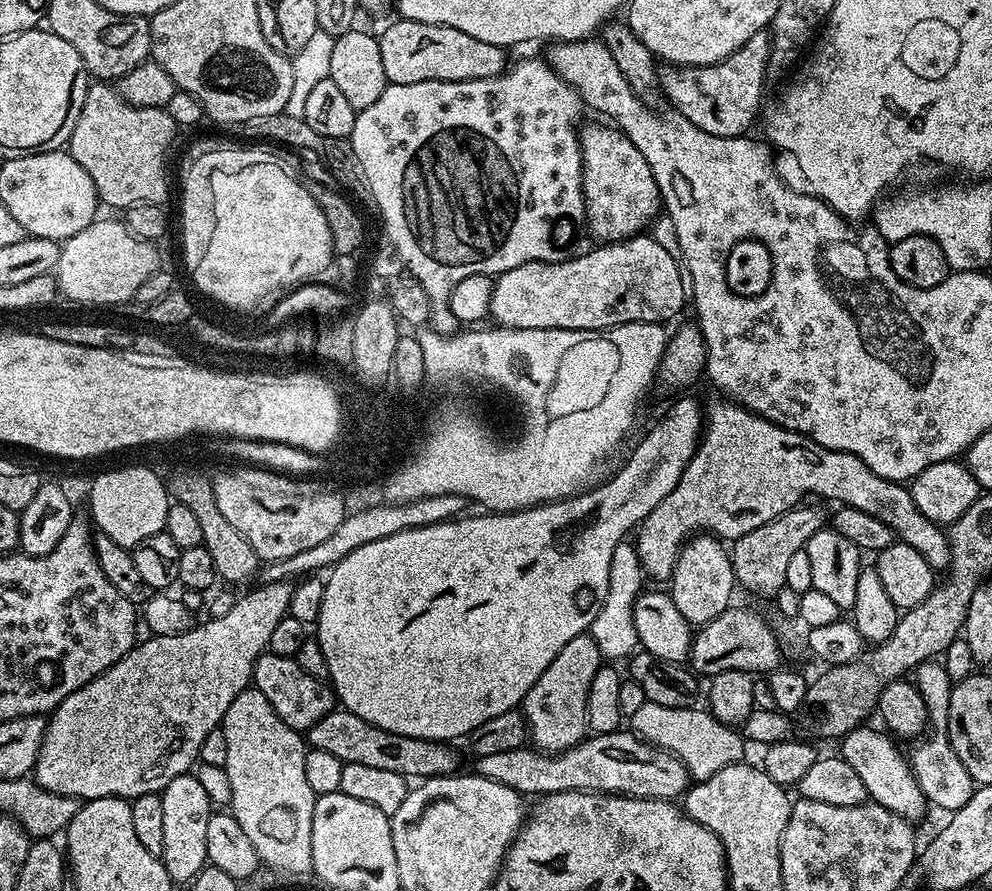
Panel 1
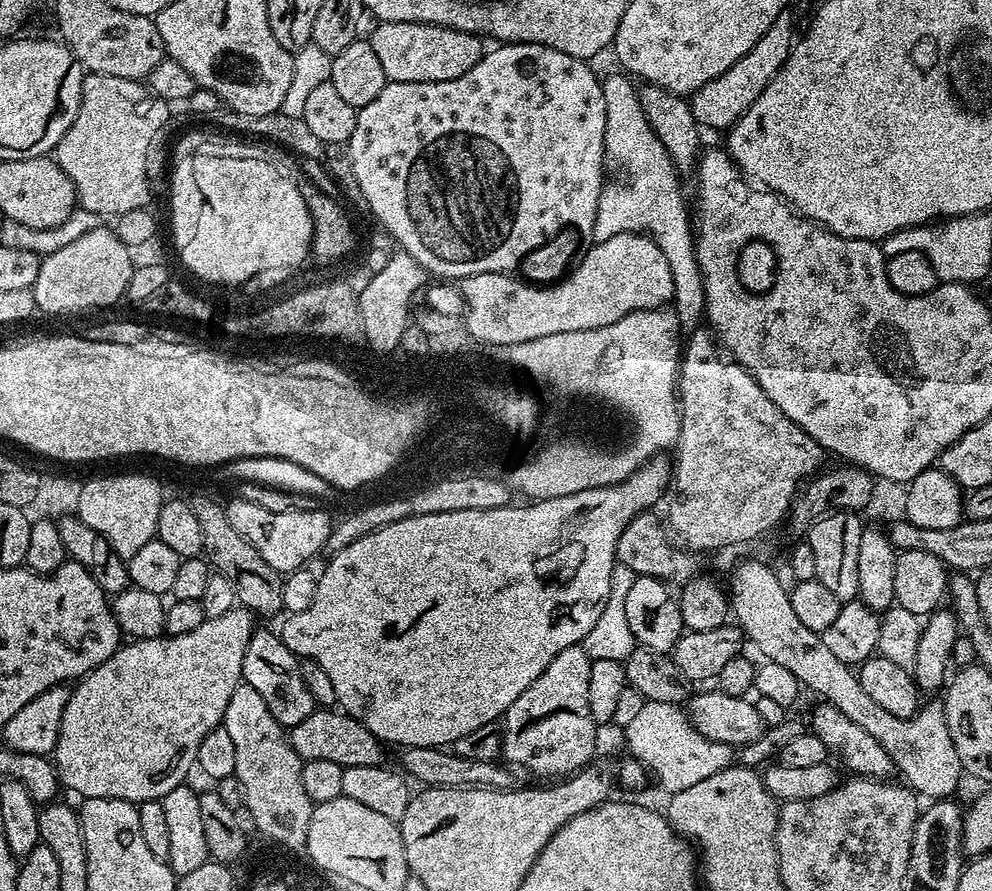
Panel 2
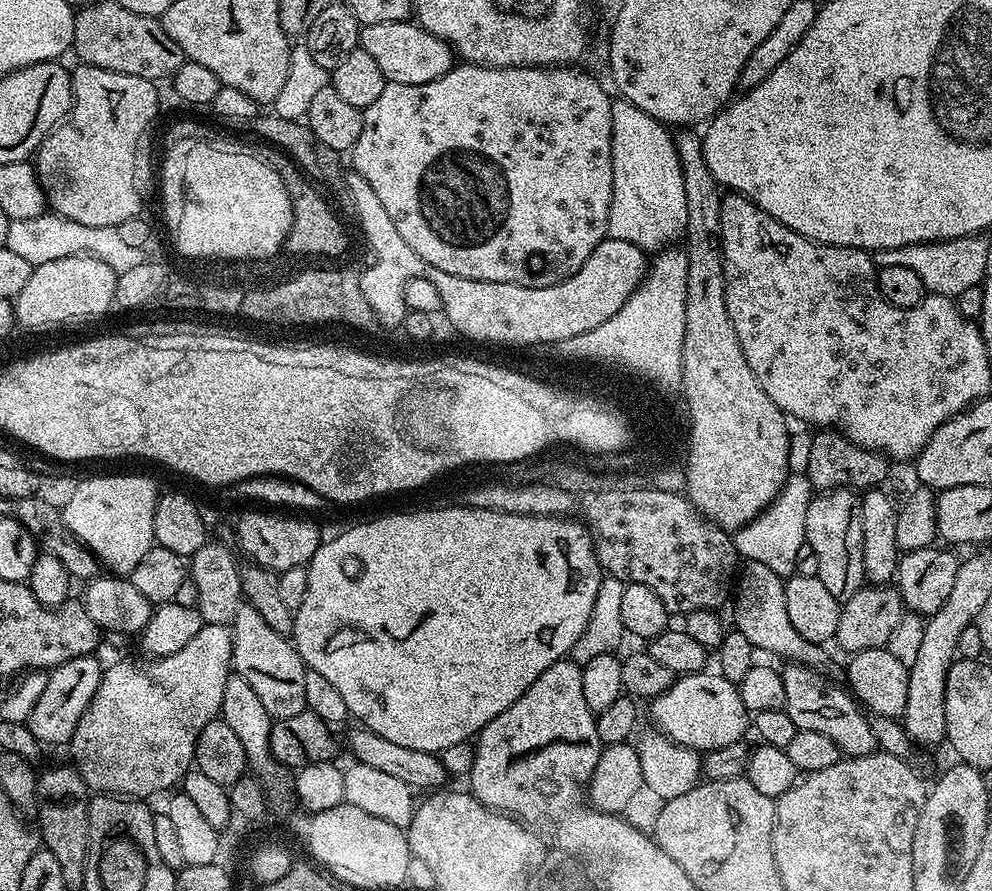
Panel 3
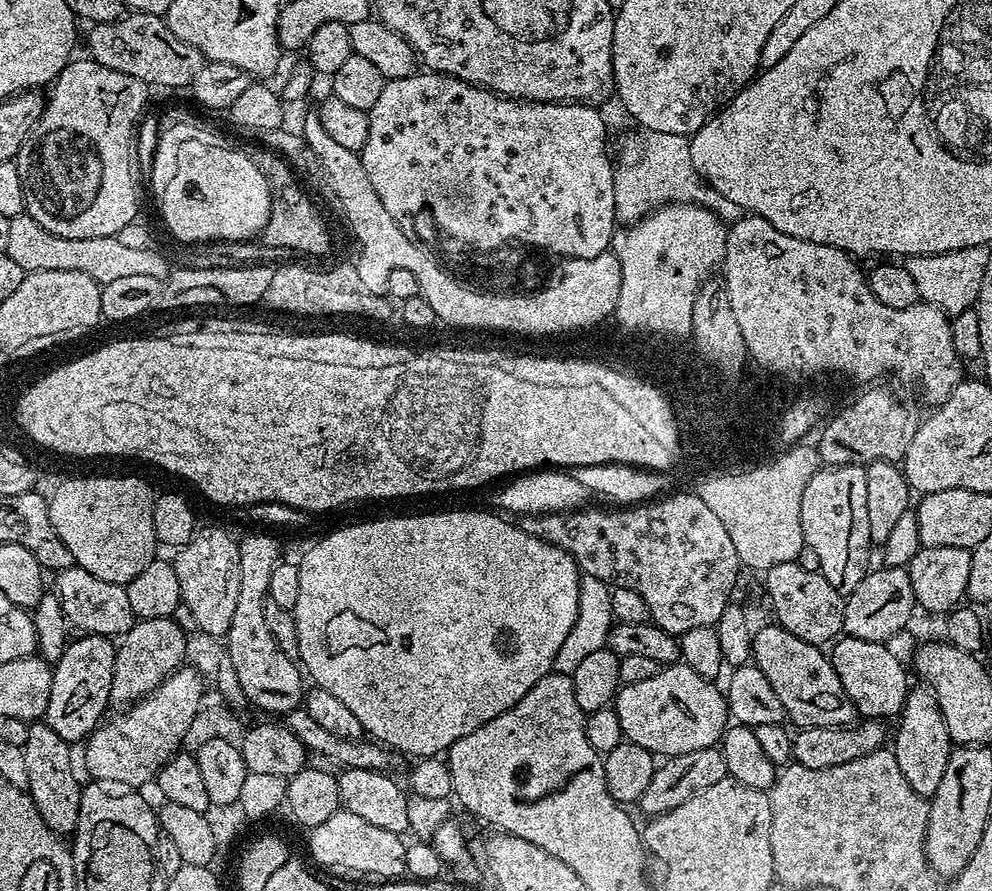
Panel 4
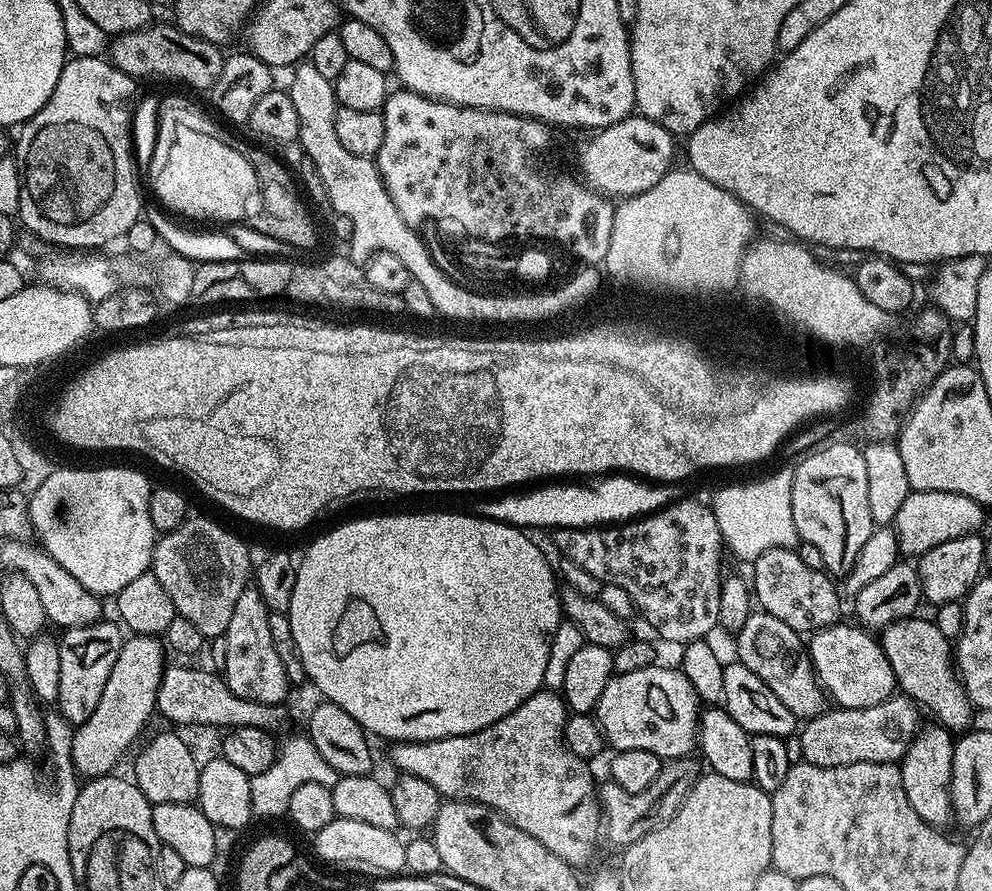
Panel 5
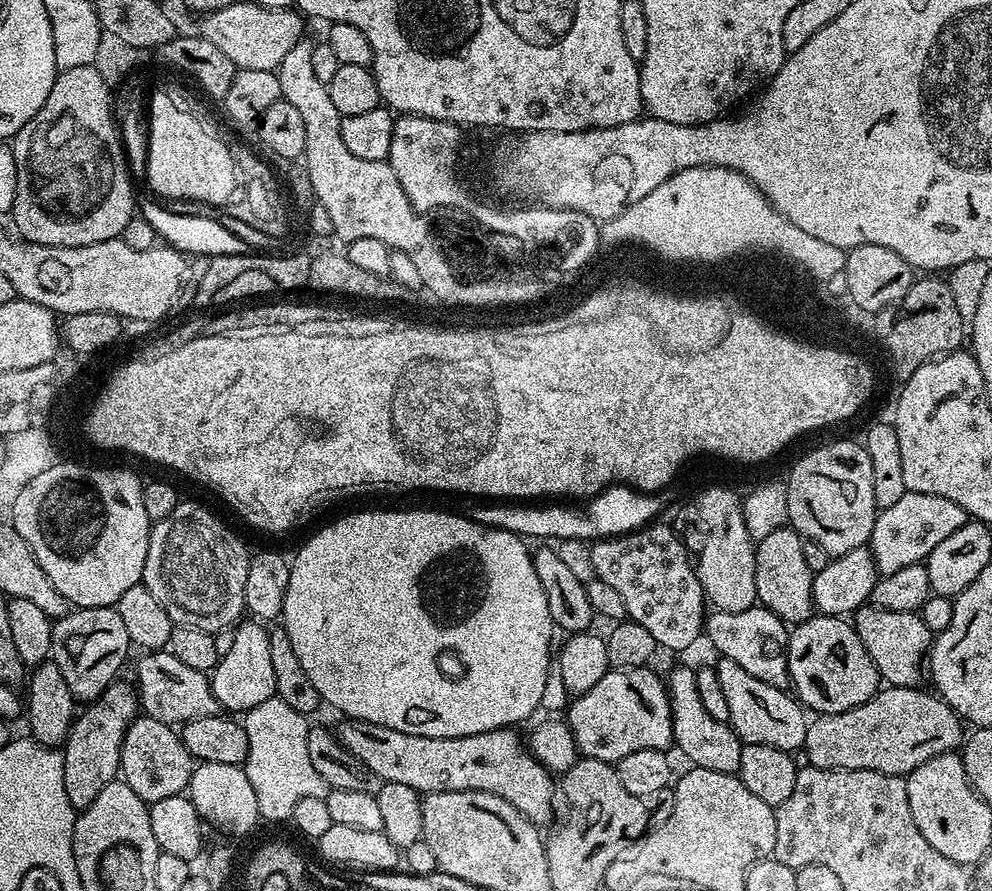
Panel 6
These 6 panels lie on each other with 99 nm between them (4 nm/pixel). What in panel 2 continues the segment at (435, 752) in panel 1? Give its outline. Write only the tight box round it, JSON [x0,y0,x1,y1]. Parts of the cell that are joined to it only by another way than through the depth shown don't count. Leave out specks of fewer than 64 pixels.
[290,706,385,769]

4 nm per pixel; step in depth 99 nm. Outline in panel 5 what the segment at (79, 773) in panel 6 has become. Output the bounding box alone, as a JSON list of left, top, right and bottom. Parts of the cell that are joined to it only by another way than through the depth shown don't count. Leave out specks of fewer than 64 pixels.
[70,635,166,778]

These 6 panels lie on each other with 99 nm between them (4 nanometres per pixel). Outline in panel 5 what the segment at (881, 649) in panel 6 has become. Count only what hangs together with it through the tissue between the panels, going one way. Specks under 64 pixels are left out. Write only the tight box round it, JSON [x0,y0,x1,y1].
[878,618,974,733]

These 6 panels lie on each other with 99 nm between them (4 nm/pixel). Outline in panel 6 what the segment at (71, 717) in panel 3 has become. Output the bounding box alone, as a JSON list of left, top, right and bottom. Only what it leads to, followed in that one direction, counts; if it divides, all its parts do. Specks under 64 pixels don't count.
[50,607,130,702]

